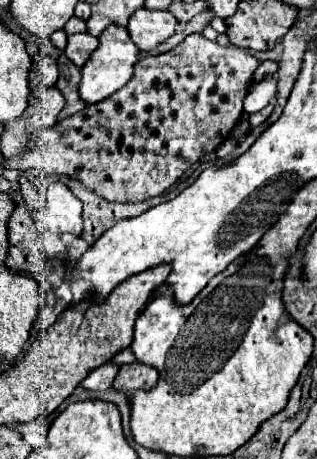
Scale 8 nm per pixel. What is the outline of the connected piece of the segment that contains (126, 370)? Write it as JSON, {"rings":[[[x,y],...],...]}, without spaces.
{"rings":[[[132,362],[132,364],[120,366],[120,372],[112,386],[116,390],[132,394],[138,388],[150,390],[152,386],[156,386],[156,382],[158,382],[158,370],[154,366],[148,366],[142,362]]]}

